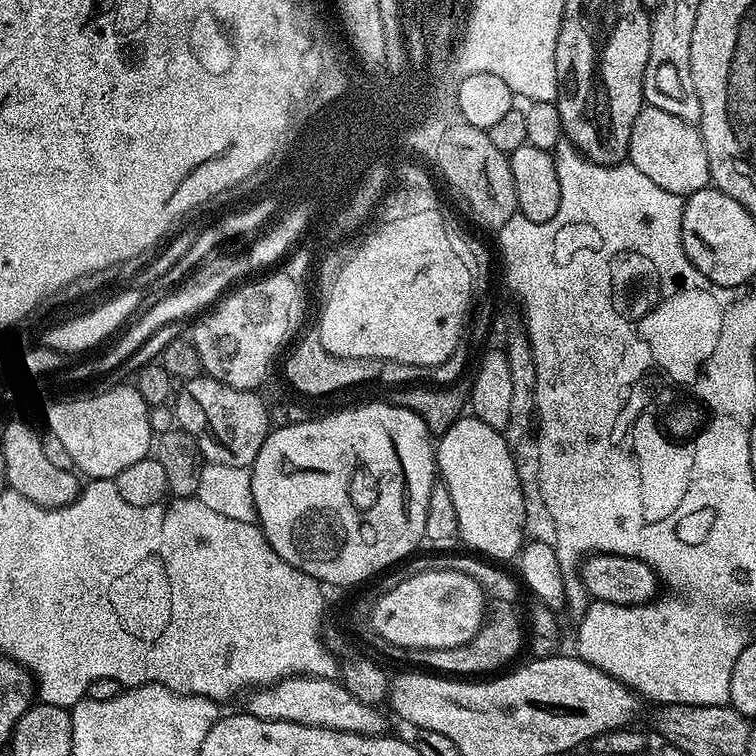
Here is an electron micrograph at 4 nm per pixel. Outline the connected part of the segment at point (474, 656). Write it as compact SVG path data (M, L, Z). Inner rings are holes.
M497 600L491 605L490 611L485 615L484 625L478 630L478 634L468 644L454 646L453 648L435 649L426 660L425 667L436 674L451 674L456 678L472 678L477 674L496 674L507 669L513 663L512 659L520 652L520 647L525 647L526 632L520 629L520 620L516 617L513 605L506 600Z

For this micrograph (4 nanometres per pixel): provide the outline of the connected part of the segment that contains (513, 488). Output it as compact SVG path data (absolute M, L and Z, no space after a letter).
M464 414L459 420L456 420L452 426L444 433L438 436L438 443L435 445L436 450L436 471L439 479L446 486L446 490L450 490L450 499L454 502L454 511L458 514L458 536L462 541L465 540L469 544L473 553L479 554L484 558L491 558L496 562L508 562L511 558L519 557L521 547L525 543L526 537L523 530L523 494L522 486L519 485L518 470L515 469L515 458L513 456L513 449L510 447L508 441L505 439L505 433L498 428L491 428L486 426L486 422L476 419L471 414Z

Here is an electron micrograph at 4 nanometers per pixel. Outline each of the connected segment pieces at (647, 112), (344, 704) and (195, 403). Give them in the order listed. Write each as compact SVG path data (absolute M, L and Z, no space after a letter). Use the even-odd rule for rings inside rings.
M647 106L640 111L638 118L634 118L627 163L642 170L654 186L662 186L662 190L685 198L709 187L712 179L699 127L686 123L682 118L674 118L674 114L666 114L666 110Z
M287 676L285 680L279 680L277 684L261 686L249 691L247 696L246 711L248 715L257 716L263 720L298 722L302 726L310 726L311 728L329 728L363 736L383 736L389 731L388 720L380 713L381 709L366 702L358 702L358 698L354 698L354 694L350 694L350 690L346 690L336 678L327 680L321 676Z
M207 374L198 375L183 381L175 393L177 425L196 437L205 461L248 468L258 458L258 450L262 450L262 442L270 431L269 405L256 395L260 394L247 388L226 386Z

